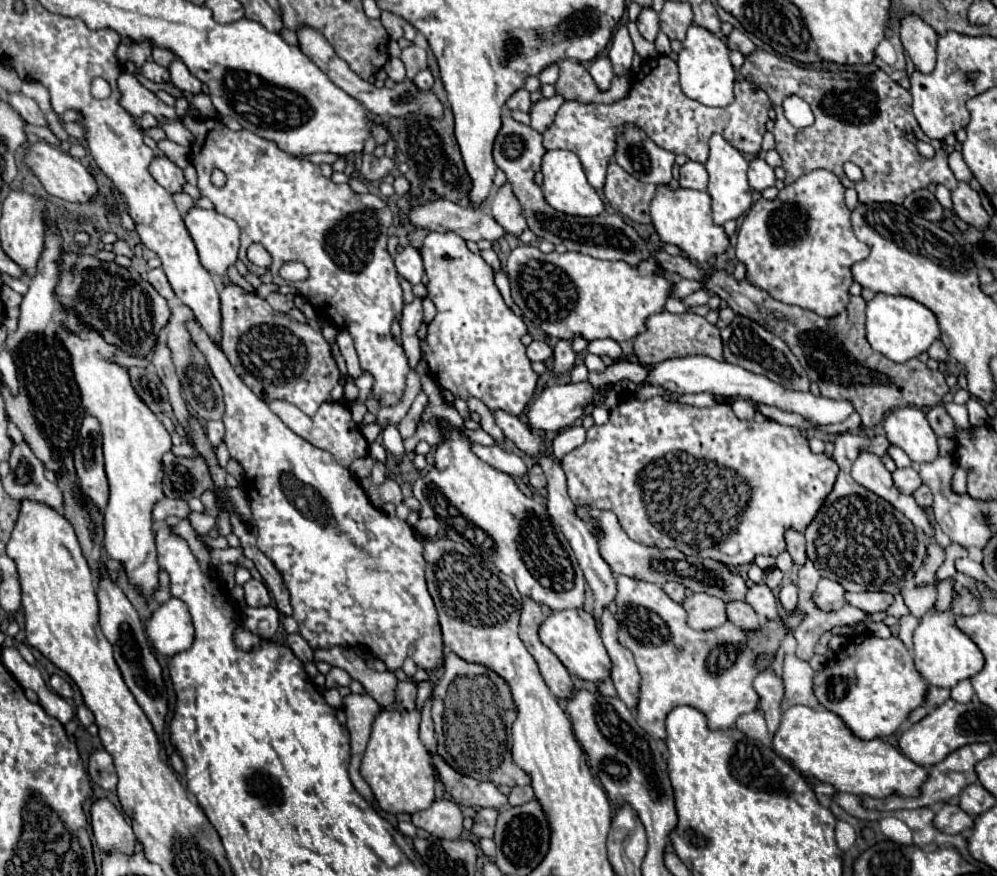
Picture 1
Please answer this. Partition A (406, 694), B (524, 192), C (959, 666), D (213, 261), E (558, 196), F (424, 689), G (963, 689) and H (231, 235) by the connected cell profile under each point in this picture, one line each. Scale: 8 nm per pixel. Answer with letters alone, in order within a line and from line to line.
A
B
C
D H
E
F
G

